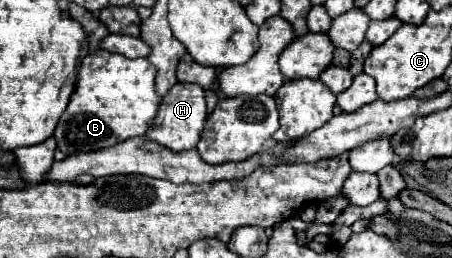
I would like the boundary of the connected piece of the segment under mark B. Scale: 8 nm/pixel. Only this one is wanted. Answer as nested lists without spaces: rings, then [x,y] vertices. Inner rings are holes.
[[[114,33],[106,35],[100,41],[100,47],[102,49],[88,53],[80,61],[74,95],[56,125],[56,143],[64,155],[74,155],[76,151],[98,151],[130,137],[144,135],[158,113],[160,97],[154,89],[156,71],[148,59],[136,59],[146,57],[150,47],[138,37]]]

